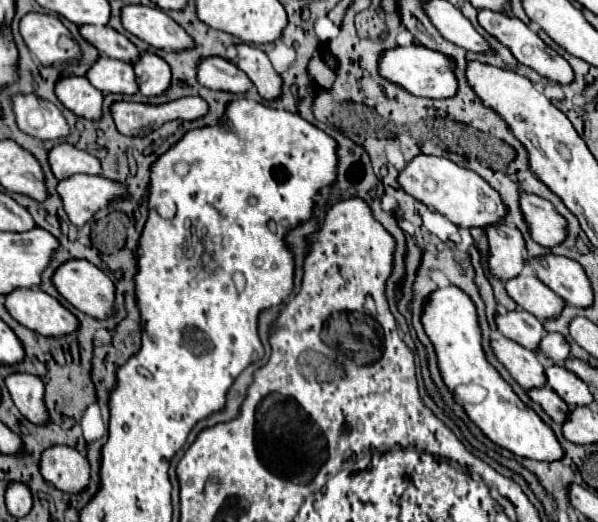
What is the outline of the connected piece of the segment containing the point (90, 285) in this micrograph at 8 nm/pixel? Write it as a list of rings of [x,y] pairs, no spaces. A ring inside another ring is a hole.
[[[68,259],[54,271],[52,283],[78,311],[96,319],[104,319],[112,313],[114,283],[90,261]]]

